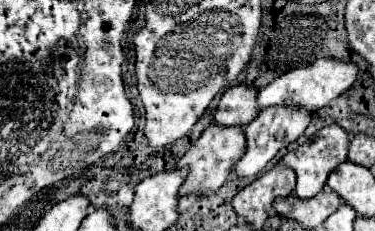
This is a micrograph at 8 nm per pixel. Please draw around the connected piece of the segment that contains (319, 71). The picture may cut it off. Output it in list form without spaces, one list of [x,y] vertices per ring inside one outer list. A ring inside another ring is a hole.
[[[321,60],[313,62],[313,68],[297,68],[289,70],[281,78],[275,78],[269,86],[259,90],[257,94],[257,108],[263,110],[267,106],[301,106],[307,112],[315,112],[323,106],[327,106],[331,100],[341,96],[351,88],[351,84],[357,78],[357,68],[349,66],[349,62],[333,62],[333,60]]]

